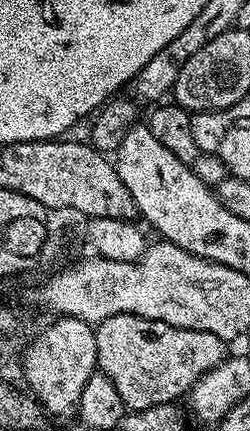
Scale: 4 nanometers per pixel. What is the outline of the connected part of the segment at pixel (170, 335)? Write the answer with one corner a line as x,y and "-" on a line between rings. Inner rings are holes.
141,315
106,317
106,321
95,324
95,329
98,345
96,365
99,374
114,381
114,389
118,389
118,397
122,397
128,411
145,411
163,403
176,403
179,395
180,398
187,396
203,375
223,363
226,358
225,340
214,337
214,333
171,327
162,321
144,319

